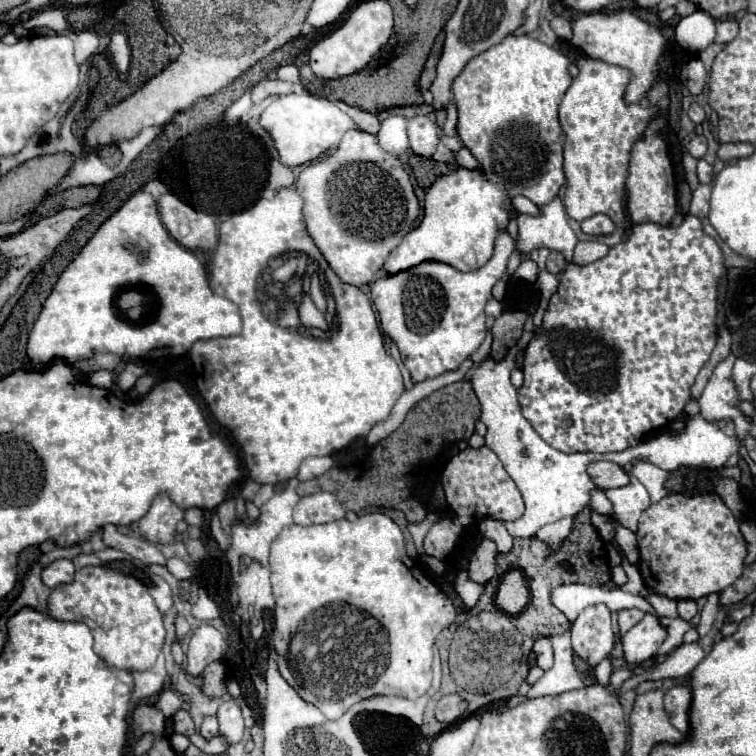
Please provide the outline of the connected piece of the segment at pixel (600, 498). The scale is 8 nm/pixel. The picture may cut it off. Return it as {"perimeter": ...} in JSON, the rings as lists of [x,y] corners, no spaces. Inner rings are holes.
{"perimeter":[[[594,490],[592,492],[592,510],[598,514],[606,514],[606,516],[614,516],[612,512],[612,502],[604,496],[604,492]]]}

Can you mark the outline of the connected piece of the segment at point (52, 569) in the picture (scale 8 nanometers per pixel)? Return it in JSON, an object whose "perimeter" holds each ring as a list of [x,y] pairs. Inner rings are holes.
{"perimeter":[[[54,560],[42,570],[42,582],[50,588],[56,588],[58,584],[66,584],[74,580],[74,564],[70,560]]]}

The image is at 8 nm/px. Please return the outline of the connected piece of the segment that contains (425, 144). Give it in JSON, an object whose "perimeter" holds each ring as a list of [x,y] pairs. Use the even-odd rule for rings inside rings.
{"perimeter":[[[414,116],[408,120],[408,138],[414,154],[430,158],[438,144],[438,124],[428,116]]]}

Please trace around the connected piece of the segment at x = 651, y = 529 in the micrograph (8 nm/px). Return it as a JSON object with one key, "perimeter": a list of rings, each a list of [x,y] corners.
{"perimeter":[[[712,492],[712,494],[694,494],[694,496],[684,496],[684,494],[668,494],[660,502],[652,504],[640,518],[638,524],[638,548],[640,548],[640,574],[646,576],[642,578],[644,584],[658,592],[664,594],[672,600],[698,600],[702,596],[708,596],[712,592],[722,592],[728,588],[736,578],[742,574],[742,564],[748,554],[748,544],[746,540],[738,540],[738,524],[730,512],[730,508],[724,504],[724,500]]]}

